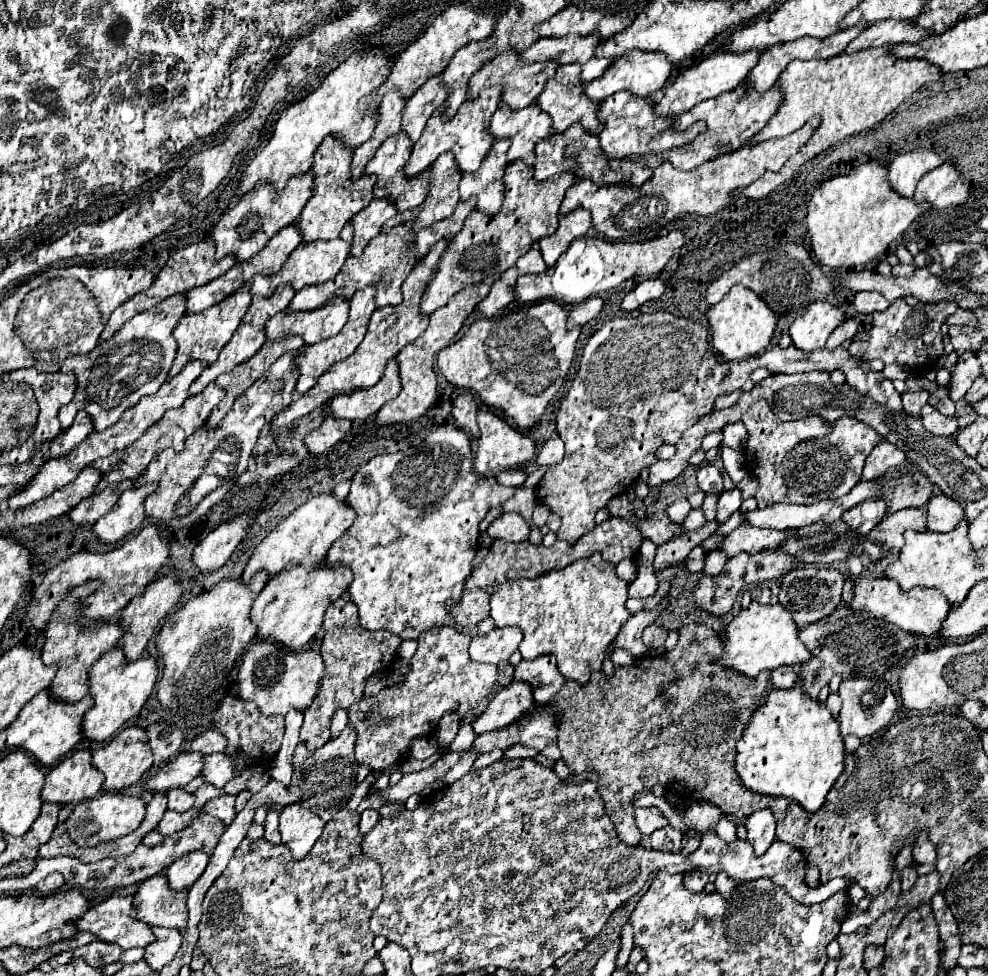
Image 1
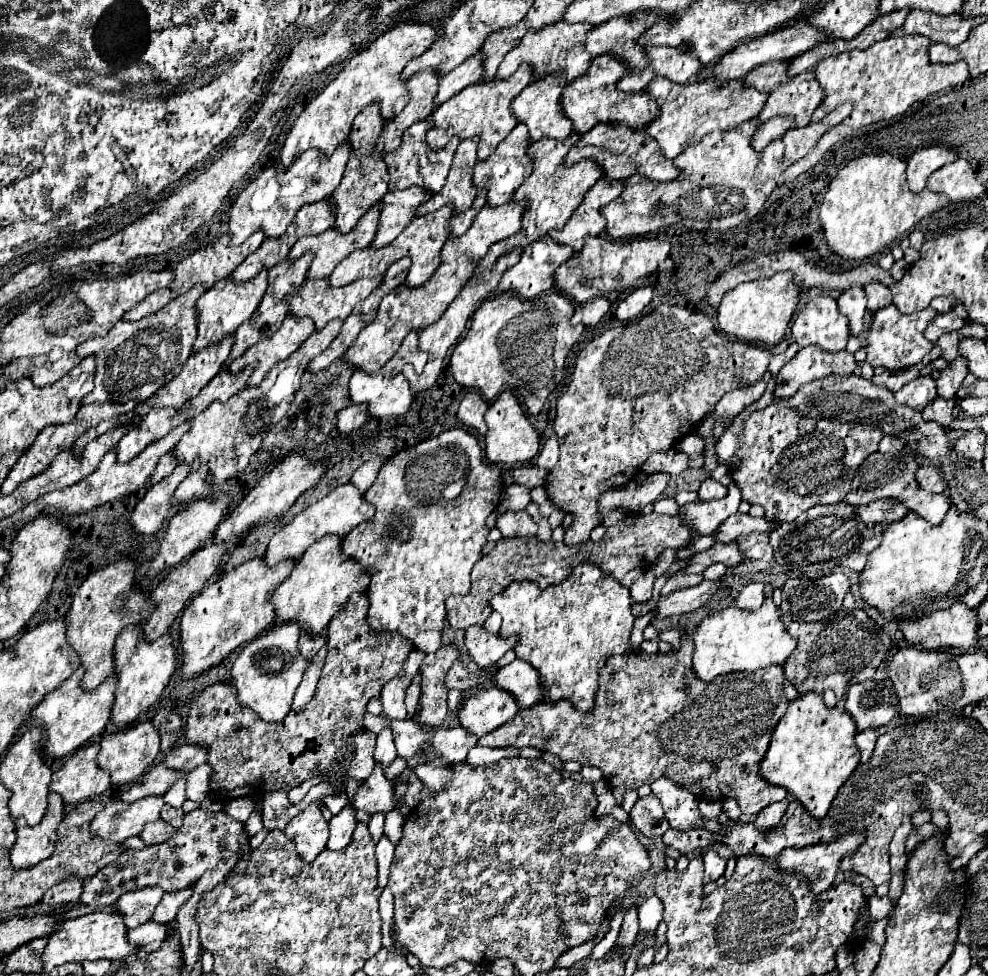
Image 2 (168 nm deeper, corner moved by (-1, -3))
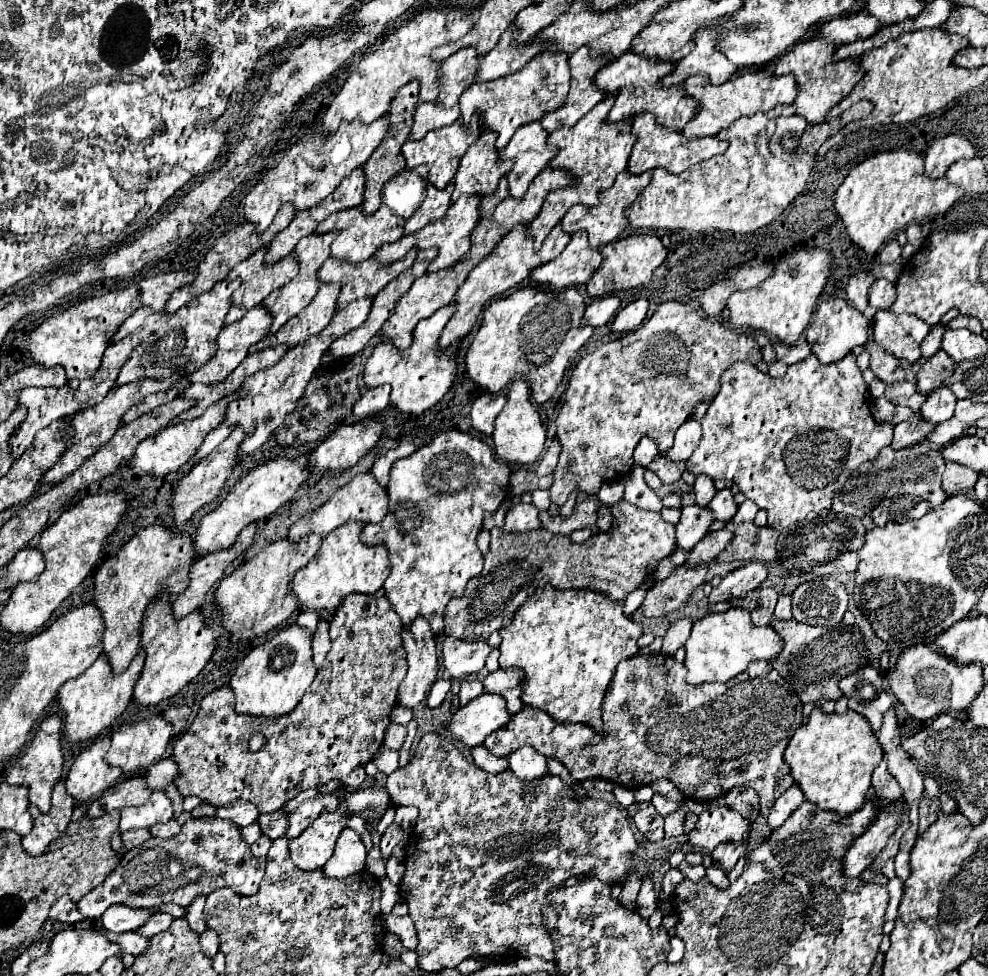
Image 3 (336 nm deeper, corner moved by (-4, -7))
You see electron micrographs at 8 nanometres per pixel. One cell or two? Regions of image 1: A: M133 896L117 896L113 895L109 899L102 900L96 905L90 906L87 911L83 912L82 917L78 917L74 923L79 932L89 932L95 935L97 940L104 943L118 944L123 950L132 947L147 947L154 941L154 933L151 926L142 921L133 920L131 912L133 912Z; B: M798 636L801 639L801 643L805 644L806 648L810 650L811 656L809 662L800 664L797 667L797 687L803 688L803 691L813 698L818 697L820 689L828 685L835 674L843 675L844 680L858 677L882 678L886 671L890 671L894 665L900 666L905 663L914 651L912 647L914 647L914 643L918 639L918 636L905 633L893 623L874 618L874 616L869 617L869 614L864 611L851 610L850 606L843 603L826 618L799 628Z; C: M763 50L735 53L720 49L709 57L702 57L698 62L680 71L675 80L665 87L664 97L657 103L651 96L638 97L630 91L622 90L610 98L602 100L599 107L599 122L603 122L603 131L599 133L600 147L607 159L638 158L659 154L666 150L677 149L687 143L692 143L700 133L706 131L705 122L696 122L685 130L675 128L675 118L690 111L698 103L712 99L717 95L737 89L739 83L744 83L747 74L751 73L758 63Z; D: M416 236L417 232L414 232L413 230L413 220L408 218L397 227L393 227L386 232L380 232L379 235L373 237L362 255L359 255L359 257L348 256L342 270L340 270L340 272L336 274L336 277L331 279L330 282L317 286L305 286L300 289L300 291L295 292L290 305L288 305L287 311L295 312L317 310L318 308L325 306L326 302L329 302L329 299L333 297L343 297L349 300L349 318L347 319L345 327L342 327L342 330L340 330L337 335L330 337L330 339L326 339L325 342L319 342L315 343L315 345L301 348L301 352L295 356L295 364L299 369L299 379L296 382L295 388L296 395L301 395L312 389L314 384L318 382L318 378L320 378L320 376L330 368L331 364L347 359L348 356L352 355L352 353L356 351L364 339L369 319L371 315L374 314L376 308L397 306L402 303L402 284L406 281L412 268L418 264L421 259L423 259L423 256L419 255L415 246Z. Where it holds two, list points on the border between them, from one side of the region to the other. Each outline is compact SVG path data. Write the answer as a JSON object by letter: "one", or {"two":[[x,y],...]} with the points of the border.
{"A":"one","B":"one","C":{"two":[[655,103],[654,111],[659,116],[673,115],[675,117]]},"D":{"two":[[348,299],[360,288],[366,285],[373,285],[375,287],[374,305],[376,307]]}}

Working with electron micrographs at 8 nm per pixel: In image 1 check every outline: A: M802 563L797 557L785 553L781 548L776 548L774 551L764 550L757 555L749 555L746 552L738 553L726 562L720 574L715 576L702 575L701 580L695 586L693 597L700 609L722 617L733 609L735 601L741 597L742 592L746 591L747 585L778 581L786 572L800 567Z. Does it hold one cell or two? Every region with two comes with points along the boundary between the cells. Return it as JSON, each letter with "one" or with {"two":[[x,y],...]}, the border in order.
{"A":"one"}

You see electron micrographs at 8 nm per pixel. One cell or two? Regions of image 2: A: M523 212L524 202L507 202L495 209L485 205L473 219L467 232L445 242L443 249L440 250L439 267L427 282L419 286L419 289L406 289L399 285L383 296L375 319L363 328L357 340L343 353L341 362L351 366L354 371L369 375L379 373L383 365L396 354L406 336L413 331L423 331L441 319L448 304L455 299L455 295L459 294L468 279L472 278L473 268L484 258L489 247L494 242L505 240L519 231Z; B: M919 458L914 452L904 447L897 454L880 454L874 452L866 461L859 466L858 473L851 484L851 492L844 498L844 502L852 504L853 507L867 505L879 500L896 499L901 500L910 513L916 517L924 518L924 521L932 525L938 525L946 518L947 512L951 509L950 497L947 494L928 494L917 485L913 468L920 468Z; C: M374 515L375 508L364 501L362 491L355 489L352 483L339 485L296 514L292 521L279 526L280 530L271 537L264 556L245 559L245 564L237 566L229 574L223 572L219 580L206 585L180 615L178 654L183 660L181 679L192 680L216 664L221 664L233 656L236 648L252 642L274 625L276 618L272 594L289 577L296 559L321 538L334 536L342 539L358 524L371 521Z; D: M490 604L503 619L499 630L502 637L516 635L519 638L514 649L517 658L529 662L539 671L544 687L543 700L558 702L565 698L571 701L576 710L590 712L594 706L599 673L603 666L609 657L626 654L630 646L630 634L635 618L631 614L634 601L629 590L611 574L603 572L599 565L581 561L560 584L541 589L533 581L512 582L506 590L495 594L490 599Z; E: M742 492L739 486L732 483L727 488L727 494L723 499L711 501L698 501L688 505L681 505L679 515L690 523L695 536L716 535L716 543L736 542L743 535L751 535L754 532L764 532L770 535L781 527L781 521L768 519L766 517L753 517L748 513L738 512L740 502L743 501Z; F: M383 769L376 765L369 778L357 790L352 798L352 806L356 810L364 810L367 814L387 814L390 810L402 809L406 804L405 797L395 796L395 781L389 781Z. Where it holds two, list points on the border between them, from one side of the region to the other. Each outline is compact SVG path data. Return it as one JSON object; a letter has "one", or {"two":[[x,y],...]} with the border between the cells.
{"A":"one","B":"one","C":{"two":[[262,557],[262,561],[269,566],[277,565],[287,558],[295,559]]},"D":"one","E":{"two":[[737,512],[733,513],[718,527],[715,532],[716,534]]},"F":"one"}

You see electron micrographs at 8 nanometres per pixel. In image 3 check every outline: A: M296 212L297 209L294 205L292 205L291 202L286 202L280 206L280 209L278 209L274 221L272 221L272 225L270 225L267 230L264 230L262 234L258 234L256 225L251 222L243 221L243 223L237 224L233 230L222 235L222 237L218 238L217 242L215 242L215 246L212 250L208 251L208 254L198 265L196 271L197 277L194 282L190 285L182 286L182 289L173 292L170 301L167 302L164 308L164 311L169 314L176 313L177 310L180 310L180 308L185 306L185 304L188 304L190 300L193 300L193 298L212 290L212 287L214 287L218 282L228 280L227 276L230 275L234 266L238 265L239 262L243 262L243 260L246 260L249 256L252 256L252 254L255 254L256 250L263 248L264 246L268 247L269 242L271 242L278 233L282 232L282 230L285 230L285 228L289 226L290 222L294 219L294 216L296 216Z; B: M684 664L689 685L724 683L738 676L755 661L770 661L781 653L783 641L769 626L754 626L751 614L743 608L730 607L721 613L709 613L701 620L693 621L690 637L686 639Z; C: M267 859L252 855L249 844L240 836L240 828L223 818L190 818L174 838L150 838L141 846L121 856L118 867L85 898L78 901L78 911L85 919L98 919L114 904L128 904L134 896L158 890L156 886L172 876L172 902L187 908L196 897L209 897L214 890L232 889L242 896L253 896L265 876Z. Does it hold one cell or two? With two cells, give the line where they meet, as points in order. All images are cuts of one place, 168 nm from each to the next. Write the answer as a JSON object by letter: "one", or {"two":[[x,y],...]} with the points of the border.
{"A":"one","B":"one","C":"one"}

